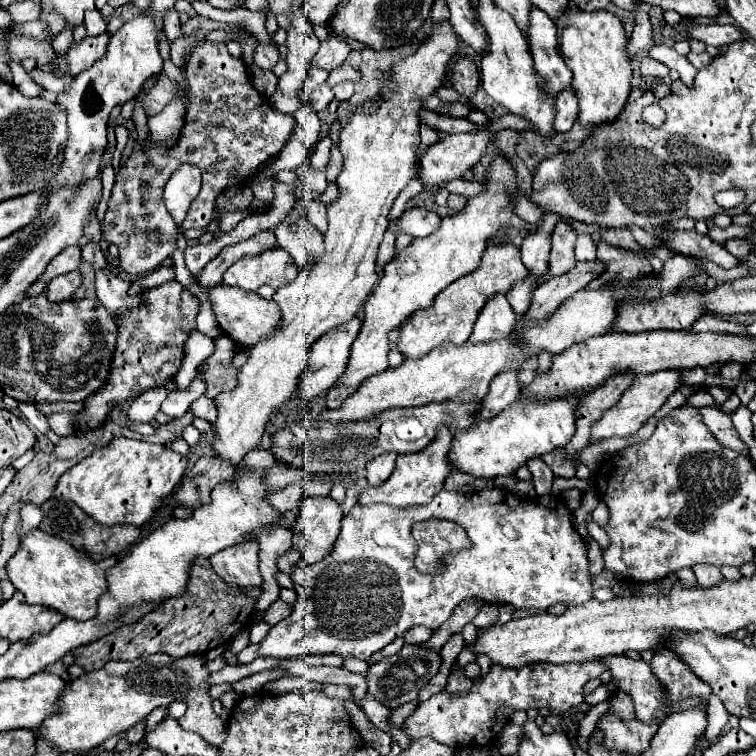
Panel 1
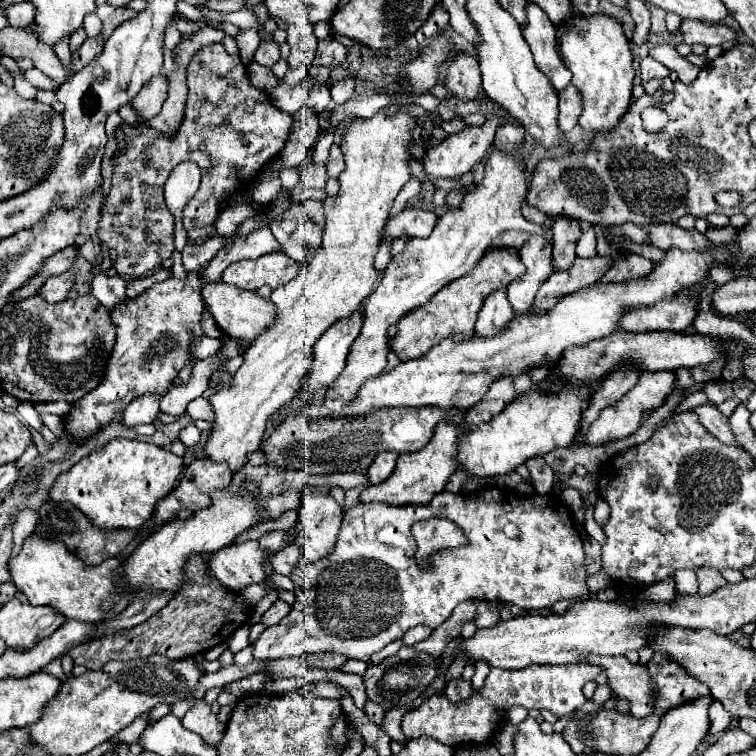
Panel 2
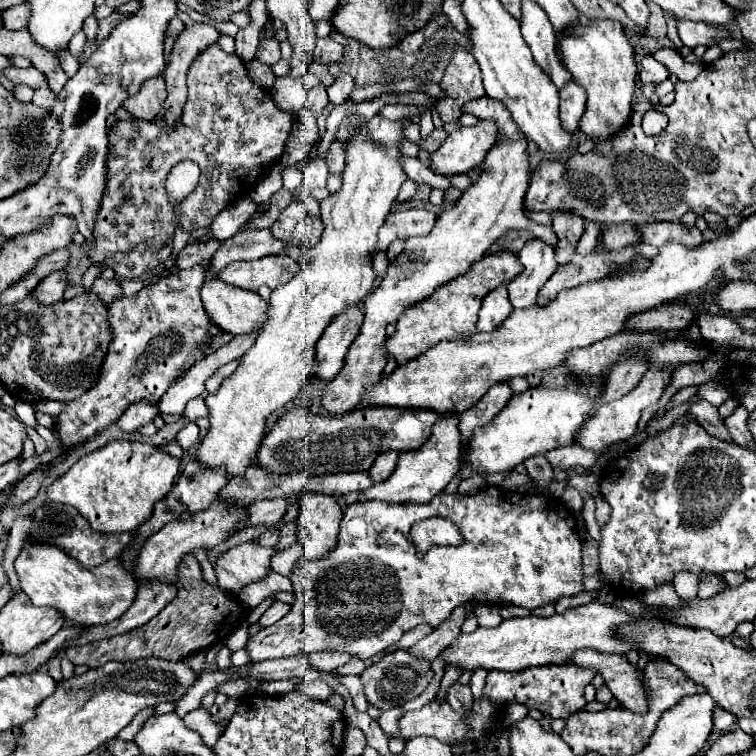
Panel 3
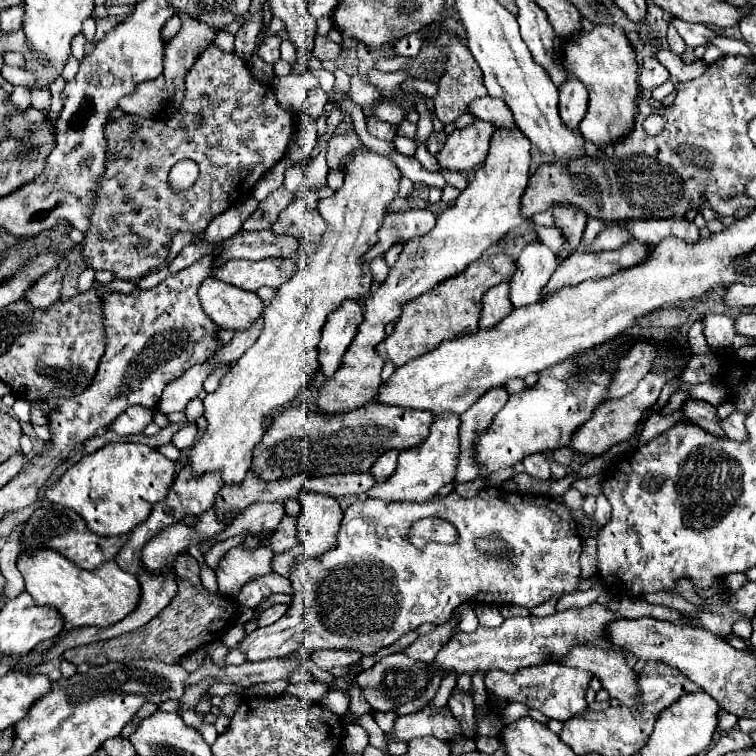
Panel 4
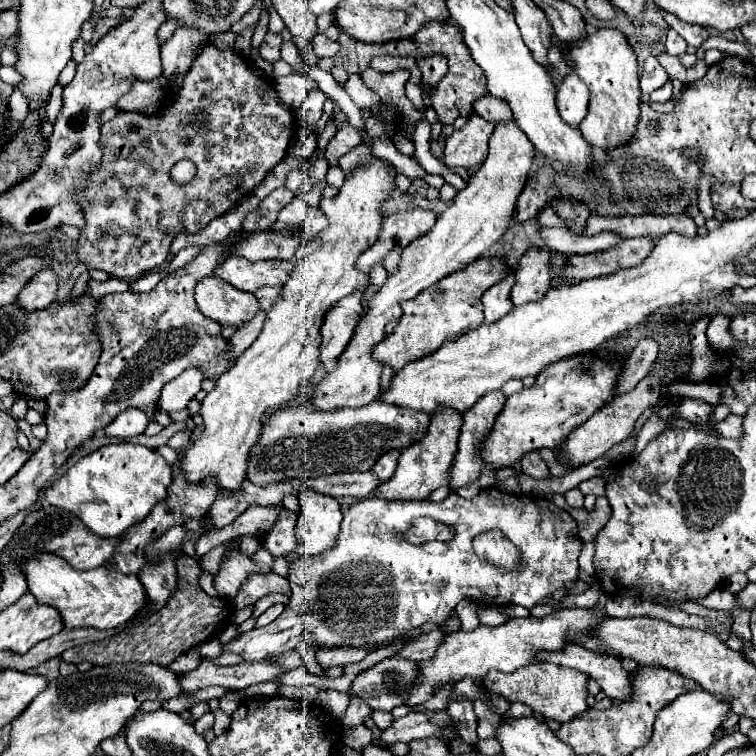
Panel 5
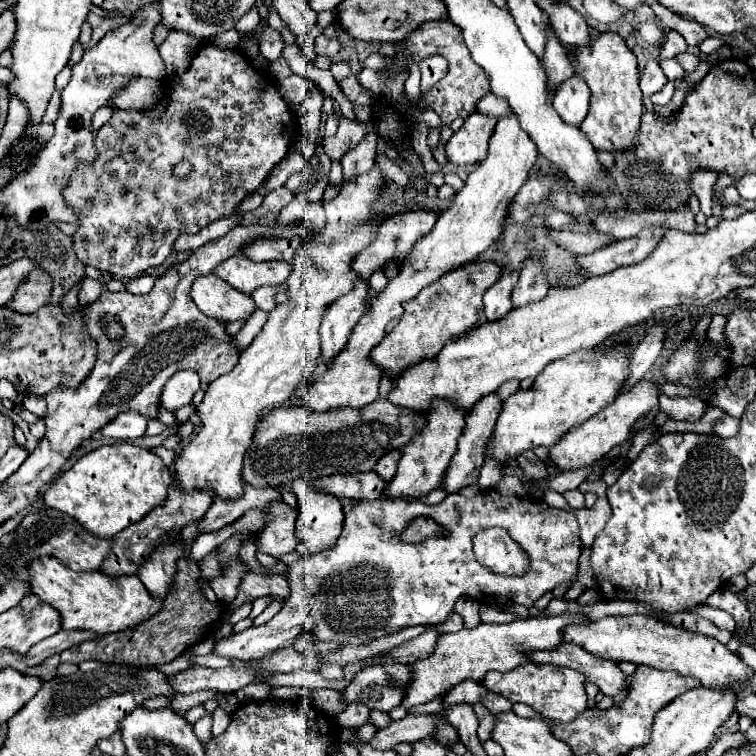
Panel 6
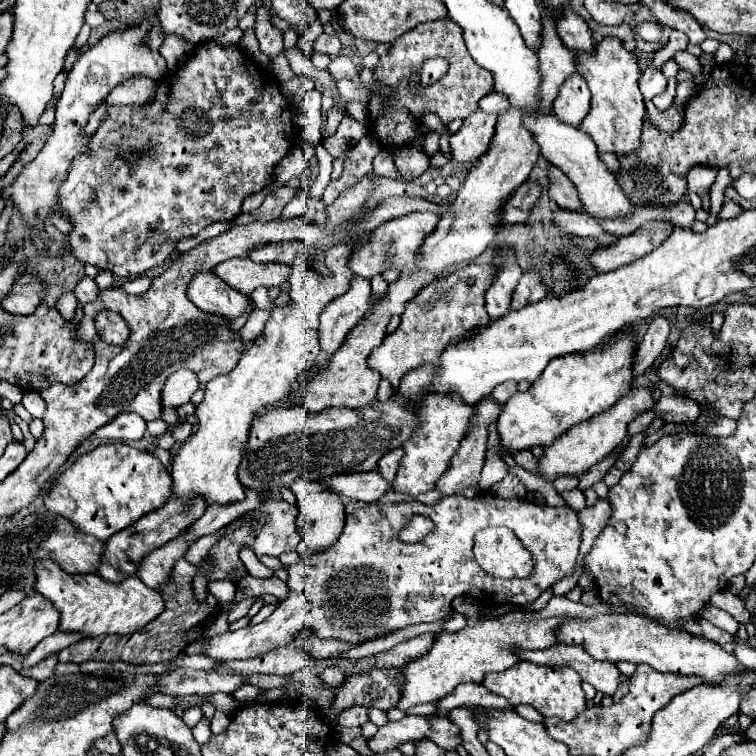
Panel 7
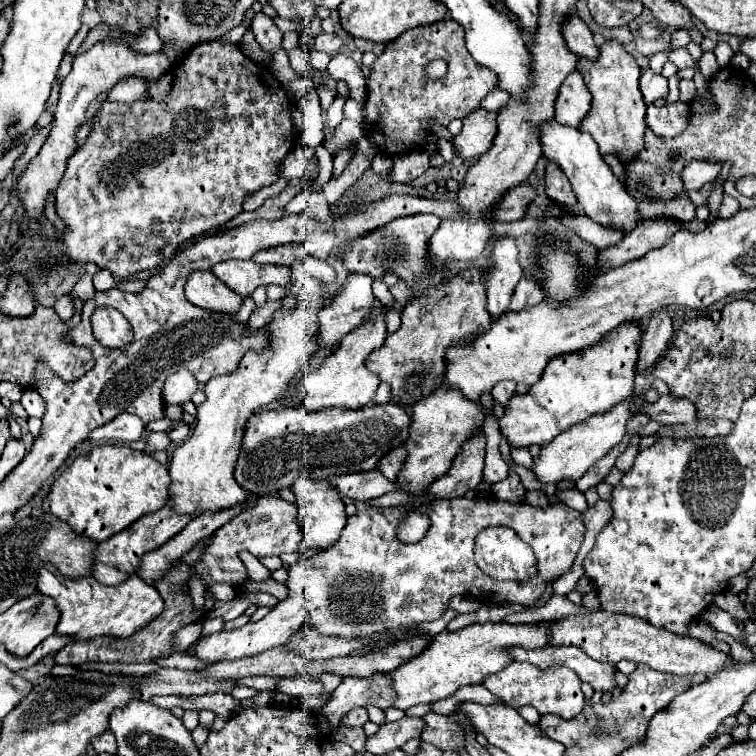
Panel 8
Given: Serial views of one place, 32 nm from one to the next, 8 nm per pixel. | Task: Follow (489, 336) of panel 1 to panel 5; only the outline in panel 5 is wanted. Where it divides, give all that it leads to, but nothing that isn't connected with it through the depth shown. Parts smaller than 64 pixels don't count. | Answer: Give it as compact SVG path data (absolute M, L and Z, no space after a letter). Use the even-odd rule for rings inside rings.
M508 272L504 280L500 280L496 286L492 286L484 292L482 304L484 304L484 322L486 324L500 320L514 308L514 304L510 300L510 290L512 290L512 284L516 282L514 276L516 276L514 272Z

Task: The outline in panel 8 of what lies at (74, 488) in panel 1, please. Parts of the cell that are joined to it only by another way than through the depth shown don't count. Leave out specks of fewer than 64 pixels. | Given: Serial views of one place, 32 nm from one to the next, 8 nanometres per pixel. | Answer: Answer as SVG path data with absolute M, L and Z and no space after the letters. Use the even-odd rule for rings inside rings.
M98 446L92 452L78 456L52 484L42 500L44 512L64 520L78 536L94 542L104 542L128 528L144 514L152 514L168 502L170 476L168 468L156 462L146 452L130 450L128 446Z

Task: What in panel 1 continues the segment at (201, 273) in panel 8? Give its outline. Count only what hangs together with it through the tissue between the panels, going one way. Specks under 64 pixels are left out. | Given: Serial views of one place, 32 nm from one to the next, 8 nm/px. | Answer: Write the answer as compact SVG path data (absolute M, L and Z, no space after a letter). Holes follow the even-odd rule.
M218 284L206 288L206 296L212 304L214 316L218 320L218 326L232 338L236 340L242 348L250 348L256 342L260 342L264 336L272 334L274 328L280 322L280 308L272 300L260 298L256 292L244 292L242 288Z

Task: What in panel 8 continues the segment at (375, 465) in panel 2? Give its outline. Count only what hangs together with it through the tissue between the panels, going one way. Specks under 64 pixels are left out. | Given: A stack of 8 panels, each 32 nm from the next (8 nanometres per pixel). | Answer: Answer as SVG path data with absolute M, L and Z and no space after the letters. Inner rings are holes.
M400 446L400 448L394 448L392 452L388 452L382 460L380 460L380 470L384 472L384 476L388 478L388 480L396 480L396 476L398 476L398 472L400 472L400 468L404 466L404 460L406 460L406 448L404 446Z

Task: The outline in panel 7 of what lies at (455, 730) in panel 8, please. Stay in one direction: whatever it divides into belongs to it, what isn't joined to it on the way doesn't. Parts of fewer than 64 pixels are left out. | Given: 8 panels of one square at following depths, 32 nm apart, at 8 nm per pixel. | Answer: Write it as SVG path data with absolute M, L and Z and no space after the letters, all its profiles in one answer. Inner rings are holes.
M430 714L428 720L430 720L430 730L424 736L426 740L432 740L436 746L444 750L456 750L462 744L460 730L456 728L456 724L448 720L448 716Z

